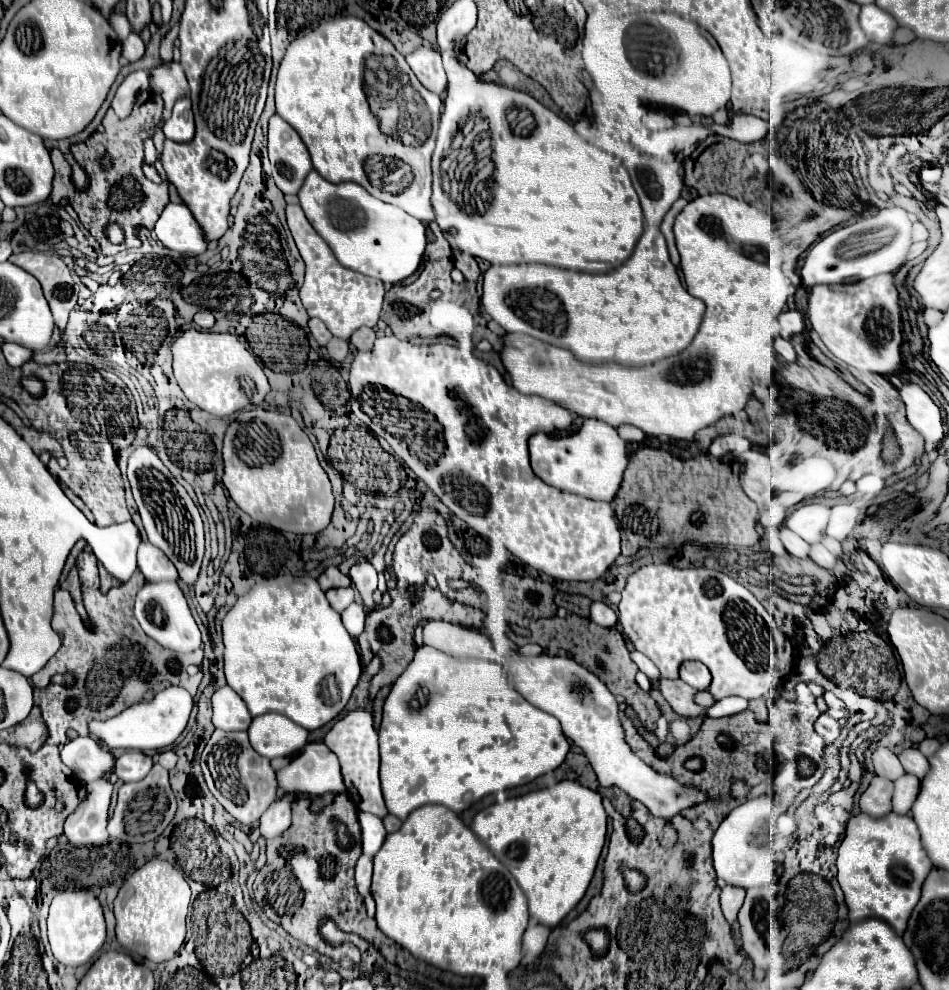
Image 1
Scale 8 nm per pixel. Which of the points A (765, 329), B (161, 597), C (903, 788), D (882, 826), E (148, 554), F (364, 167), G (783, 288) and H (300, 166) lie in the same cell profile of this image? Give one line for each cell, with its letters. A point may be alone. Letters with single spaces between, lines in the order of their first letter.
A G
B
C
D
E
F
H

